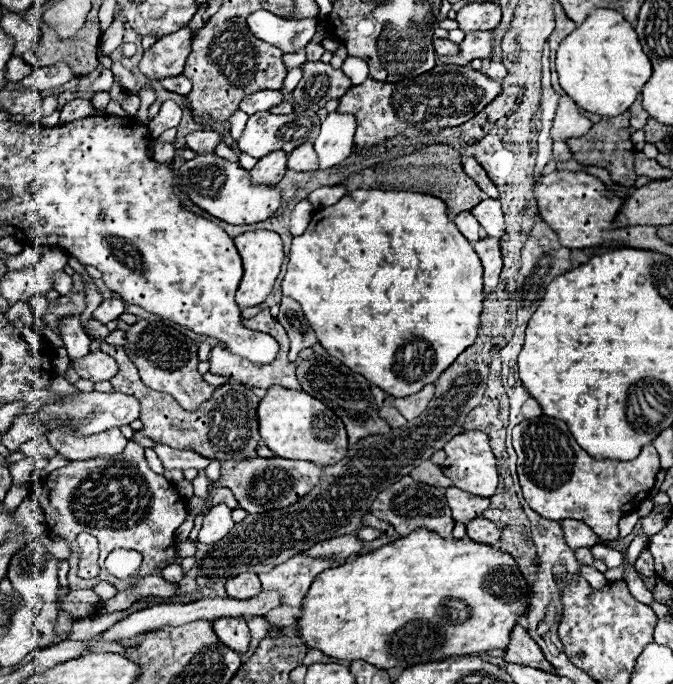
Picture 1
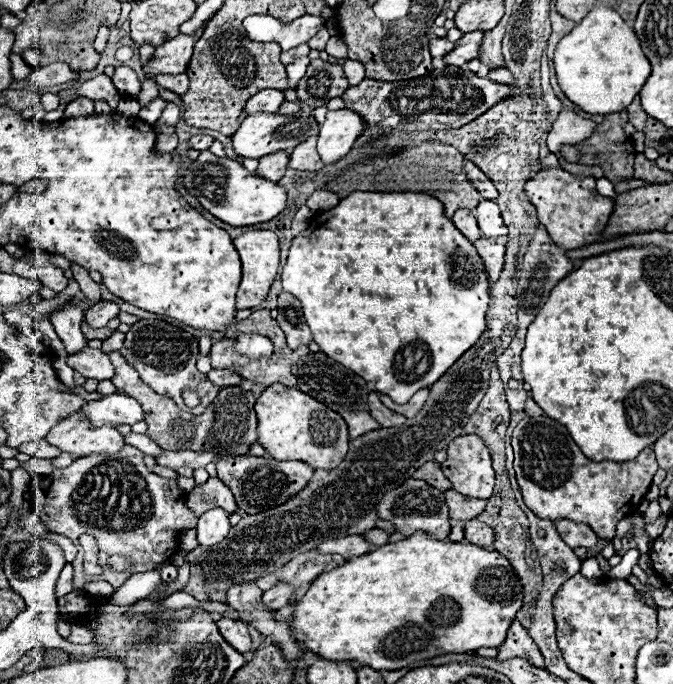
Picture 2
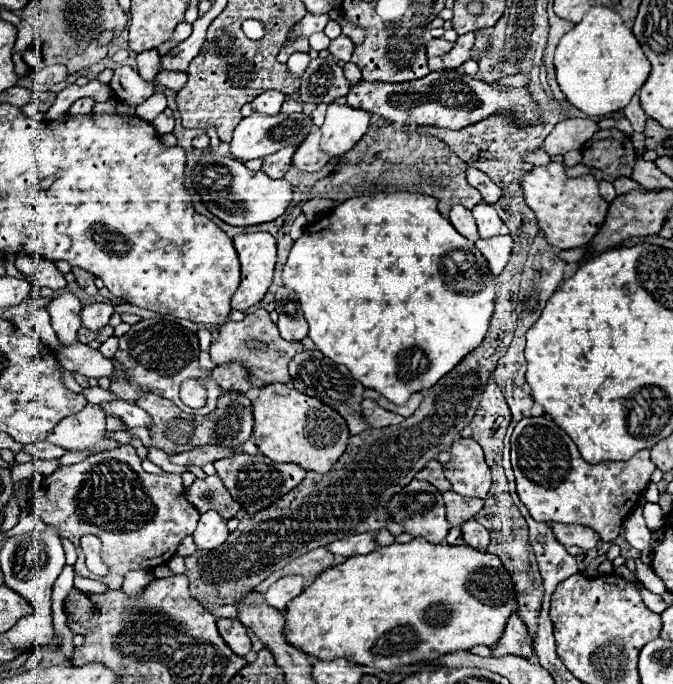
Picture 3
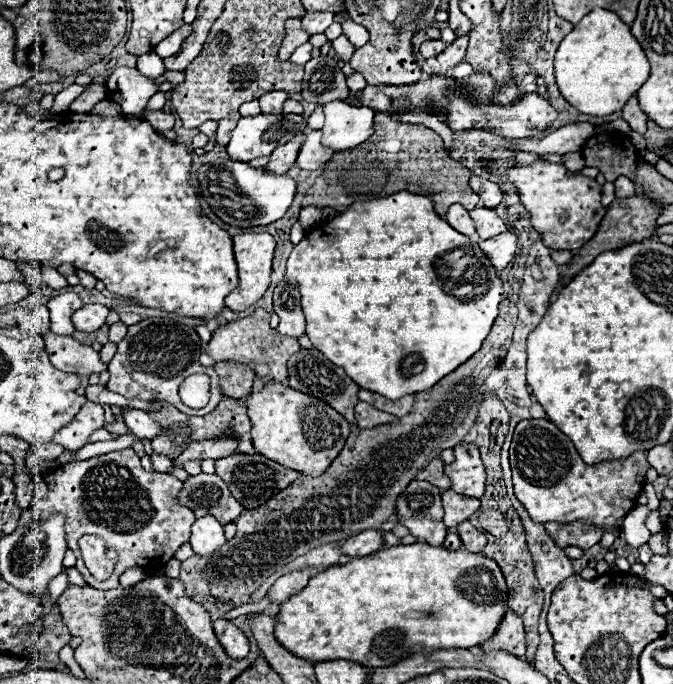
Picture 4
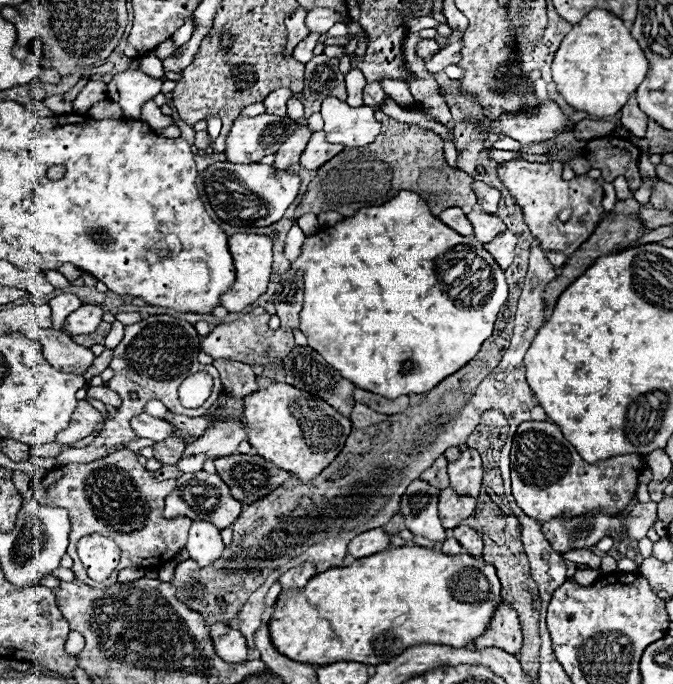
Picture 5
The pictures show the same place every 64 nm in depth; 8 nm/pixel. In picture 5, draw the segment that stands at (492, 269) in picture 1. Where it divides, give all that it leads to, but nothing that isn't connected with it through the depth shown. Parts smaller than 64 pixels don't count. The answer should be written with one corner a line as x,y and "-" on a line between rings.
504,230
502,234
498,234
490,244
484,244
486,250
496,258
496,262
500,264
502,270
506,270
512,260
514,260
514,248
516,248
516,236
510,230

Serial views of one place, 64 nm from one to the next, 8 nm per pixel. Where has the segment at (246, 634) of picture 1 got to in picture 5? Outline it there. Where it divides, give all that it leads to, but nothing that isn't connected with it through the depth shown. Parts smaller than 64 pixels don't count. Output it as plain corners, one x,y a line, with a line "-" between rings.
224,624
210,626
210,638
214,644
216,656
226,660
228,664
242,664
246,662
246,640
238,630
232,630

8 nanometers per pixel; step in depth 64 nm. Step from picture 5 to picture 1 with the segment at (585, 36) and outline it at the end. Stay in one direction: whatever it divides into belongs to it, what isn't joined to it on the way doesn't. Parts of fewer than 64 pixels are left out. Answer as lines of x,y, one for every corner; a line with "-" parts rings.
598,8
560,42
556,50
556,72
562,90
580,108
598,116
618,116
636,100
652,76
652,66
624,16
610,8

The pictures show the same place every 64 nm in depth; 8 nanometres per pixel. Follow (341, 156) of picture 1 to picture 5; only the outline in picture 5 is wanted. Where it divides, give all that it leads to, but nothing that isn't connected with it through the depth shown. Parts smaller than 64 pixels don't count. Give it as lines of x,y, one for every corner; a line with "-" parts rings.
324,98
322,110
326,140
334,144
344,144
348,148
366,146
380,134
380,124
374,118
372,106
352,108
338,98

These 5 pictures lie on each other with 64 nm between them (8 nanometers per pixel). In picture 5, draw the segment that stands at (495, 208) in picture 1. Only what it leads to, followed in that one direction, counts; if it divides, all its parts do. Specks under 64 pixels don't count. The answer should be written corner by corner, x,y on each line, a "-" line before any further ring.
474,208
470,214
468,214
468,220
472,224
472,230
474,230
474,236
478,242
482,244
488,244
494,236
498,236
500,232
504,232
506,224
502,224
502,220
494,214
486,214
478,208

